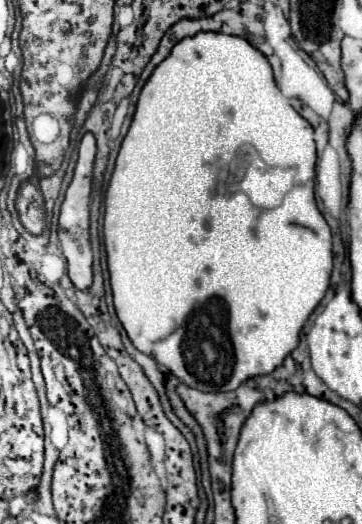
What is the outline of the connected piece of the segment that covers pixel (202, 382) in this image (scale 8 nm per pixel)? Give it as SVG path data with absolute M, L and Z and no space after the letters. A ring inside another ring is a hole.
M199 32L197 36L191 36L189 40L181 40L179 44L175 44L173 52L155 68L155 72L151 74L151 78L147 80L147 84L141 90L135 116L133 116L129 132L121 144L121 150L119 150L117 162L115 162L115 170L113 170L111 182L109 182L104 196L104 247L107 254L110 286L113 290L113 304L115 304L115 312L117 312L127 336L131 338L131 342L137 350L155 358L161 368L173 376L177 376L181 382L185 382L197 390L203 390L203 392L229 392L229 390L237 388L239 384L243 384L245 380L257 378L263 374L271 374L277 366L281 366L285 356L299 346L299 332L305 326L309 314L323 300L323 296L329 288L329 276L331 276L331 268L333 268L331 230L317 208L315 190L313 190L313 186L315 186L315 160L317 160L317 154L315 154L315 140L313 140L311 124L289 104L289 98L285 98L279 92L267 58L259 50L255 50L247 40L241 40L239 36L221 34L221 32ZM251 140L263 140L263 144L265 144L265 140L281 140L281 144L269 144L271 152L267 152L263 158L261 154L257 154L255 148L243 146L243 144L249 144ZM273 150L275 152L285 150L285 162L293 162L293 164L283 164L283 160L277 160ZM249 156L259 156L267 166L295 168L293 192L289 192L289 196L285 196L285 200L277 208L271 208L269 212L261 212L261 208L253 208L251 200L241 190L229 188L231 176L233 176L233 180L243 178L245 162ZM229 284L233 284L233 288L231 288L233 292L227 288Z

